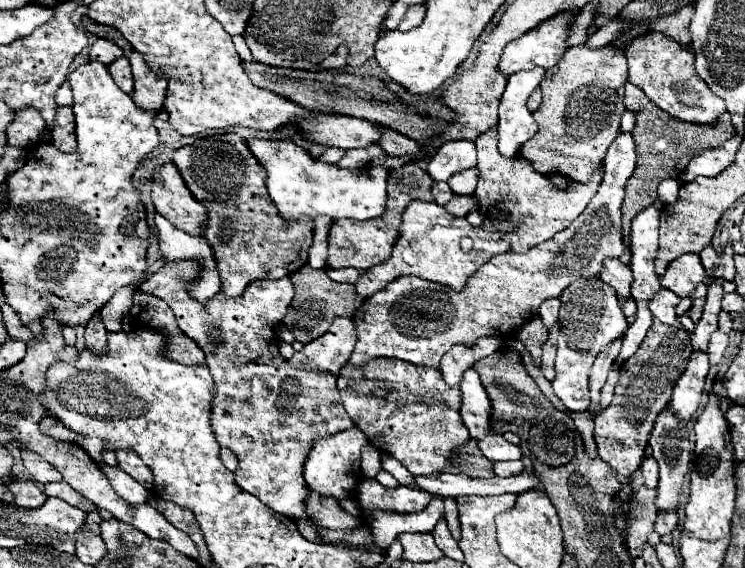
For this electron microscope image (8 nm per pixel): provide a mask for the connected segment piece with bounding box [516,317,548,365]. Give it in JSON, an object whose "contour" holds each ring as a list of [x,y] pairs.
{"contour":[[[536,317],[532,323],[528,323],[528,329],[520,329],[516,335],[524,347],[530,351],[532,359],[536,365],[540,365],[540,357],[542,357],[542,345],[548,339],[548,329],[544,327],[544,323],[540,323],[540,319]]]}

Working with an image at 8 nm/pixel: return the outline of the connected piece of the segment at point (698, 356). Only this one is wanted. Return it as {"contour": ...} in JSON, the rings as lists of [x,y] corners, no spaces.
{"contour":[[[694,351],[686,371],[680,375],[670,407],[676,411],[676,417],[680,423],[688,423],[692,413],[696,413],[702,393],[704,393],[704,379],[708,375],[710,363],[708,363],[708,353],[706,351]]]}

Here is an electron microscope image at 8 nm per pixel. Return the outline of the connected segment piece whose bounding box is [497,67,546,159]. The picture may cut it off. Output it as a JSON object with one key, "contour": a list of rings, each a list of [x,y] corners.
{"contour":[[[535,67],[531,70],[522,70],[508,77],[508,82],[500,100],[498,108],[498,149],[500,154],[507,159],[514,158],[520,153],[522,145],[531,139],[538,130],[534,117],[527,108],[527,99],[530,93],[544,80],[545,69]]]}

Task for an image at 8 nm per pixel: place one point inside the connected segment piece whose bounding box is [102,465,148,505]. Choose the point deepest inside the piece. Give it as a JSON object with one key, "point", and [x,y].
{"point":[130,490]}

